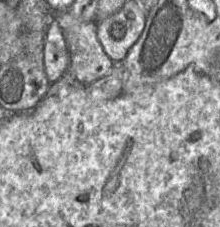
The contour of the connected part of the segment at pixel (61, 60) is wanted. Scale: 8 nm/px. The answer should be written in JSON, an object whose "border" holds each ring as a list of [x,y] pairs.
{"border":[[[51,19],[48,25],[44,49],[44,69],[50,83],[56,82],[67,70],[69,53],[62,29],[56,20]]]}

